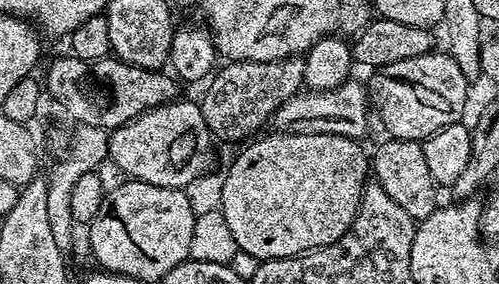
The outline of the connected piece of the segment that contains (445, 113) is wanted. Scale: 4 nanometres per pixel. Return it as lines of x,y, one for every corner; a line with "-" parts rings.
432,51
376,68
365,88
373,113
397,139
422,143
450,125
460,124
467,109
469,82
446,51

